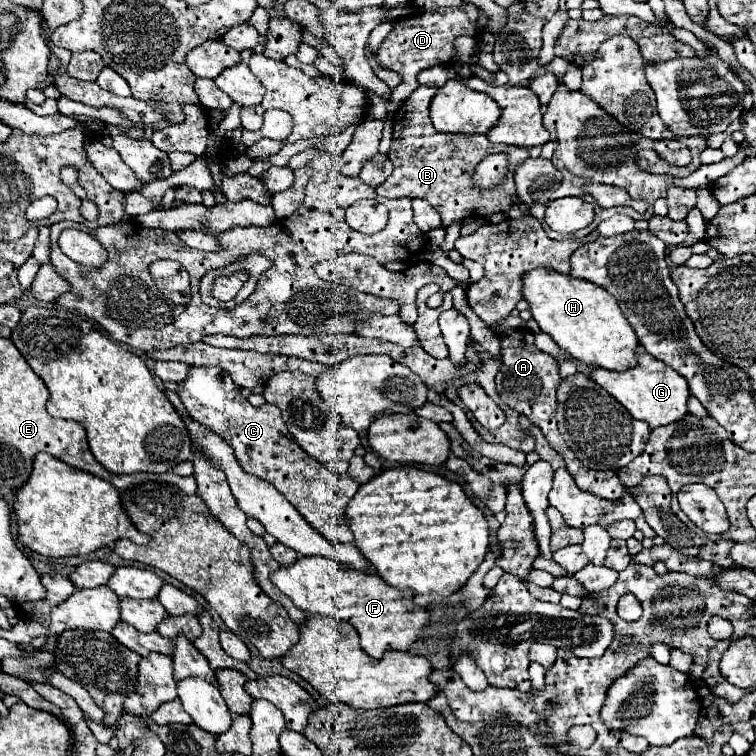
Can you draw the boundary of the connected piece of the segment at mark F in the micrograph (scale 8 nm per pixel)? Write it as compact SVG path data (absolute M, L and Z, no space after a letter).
M299 558L295 564L281 566L279 572L271 574L271 582L275 582L275 586L305 614L331 616L349 622L361 638L361 648L373 658L381 658L383 652L391 648L409 650L417 640L419 630L429 624L429 612L415 606L411 598L403 596L397 588L391 588L381 576L341 568L341 564L331 558Z

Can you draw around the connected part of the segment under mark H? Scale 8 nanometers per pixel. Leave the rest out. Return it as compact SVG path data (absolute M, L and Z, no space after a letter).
M535 268L527 272L525 300L531 306L531 314L539 328L547 332L561 350L571 358L605 370L629 370L637 364L639 340L627 318L623 316L615 298L593 282L563 276L547 268Z

